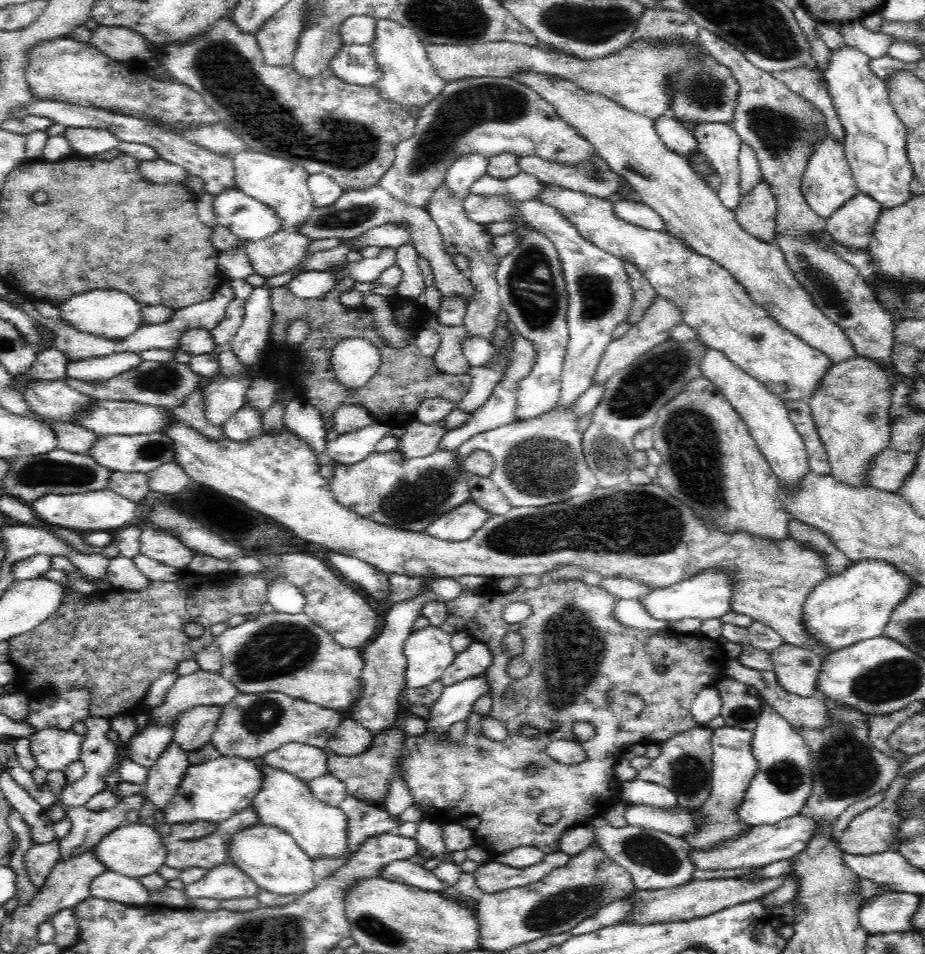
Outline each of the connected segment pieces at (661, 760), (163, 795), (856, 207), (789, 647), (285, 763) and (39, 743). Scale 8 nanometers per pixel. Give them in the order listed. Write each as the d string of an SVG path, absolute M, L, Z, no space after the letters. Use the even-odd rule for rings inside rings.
M696 726L690 731L675 735L660 744L661 754L651 766L638 771L637 778L661 784L678 797L679 806L696 810L701 808L711 793L713 749L711 738L714 730L708 726Z
M172 740L164 754L158 758L156 765L148 770L144 783L147 799L163 811L190 766L188 754Z
M862 191L827 219L827 230L836 243L854 251L869 249L882 207Z
M780 644L770 652L780 687L800 697L818 695L818 675L823 661L814 651L793 644Z
M283 744L259 760L271 768L290 772L305 783L329 773L327 753L311 744Z
M36 729L24 741L27 741L37 767L52 772L64 771L66 766L79 761L83 737L71 729Z

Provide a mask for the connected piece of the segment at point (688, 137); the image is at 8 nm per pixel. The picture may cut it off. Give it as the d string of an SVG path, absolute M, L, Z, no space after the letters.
M670 113L655 118L654 124L660 140L672 152L688 157L698 150L698 141L694 133L684 123L670 117Z

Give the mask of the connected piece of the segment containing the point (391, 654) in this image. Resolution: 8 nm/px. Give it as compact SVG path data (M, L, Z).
M435 578L424 590L408 600L390 603L390 609L385 614L385 624L382 632L374 641L366 642L363 646L362 656L364 668L361 674L363 693L359 700L346 712L350 712L350 719L362 728L376 736L378 732L384 732L392 726L396 726L398 720L399 700L403 689L406 688L406 655L404 655L404 640L410 636L412 625L421 614L421 608L428 601L454 600L462 594L462 586L454 578Z

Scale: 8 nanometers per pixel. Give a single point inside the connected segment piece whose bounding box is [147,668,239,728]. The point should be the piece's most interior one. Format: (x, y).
(198, 688)

